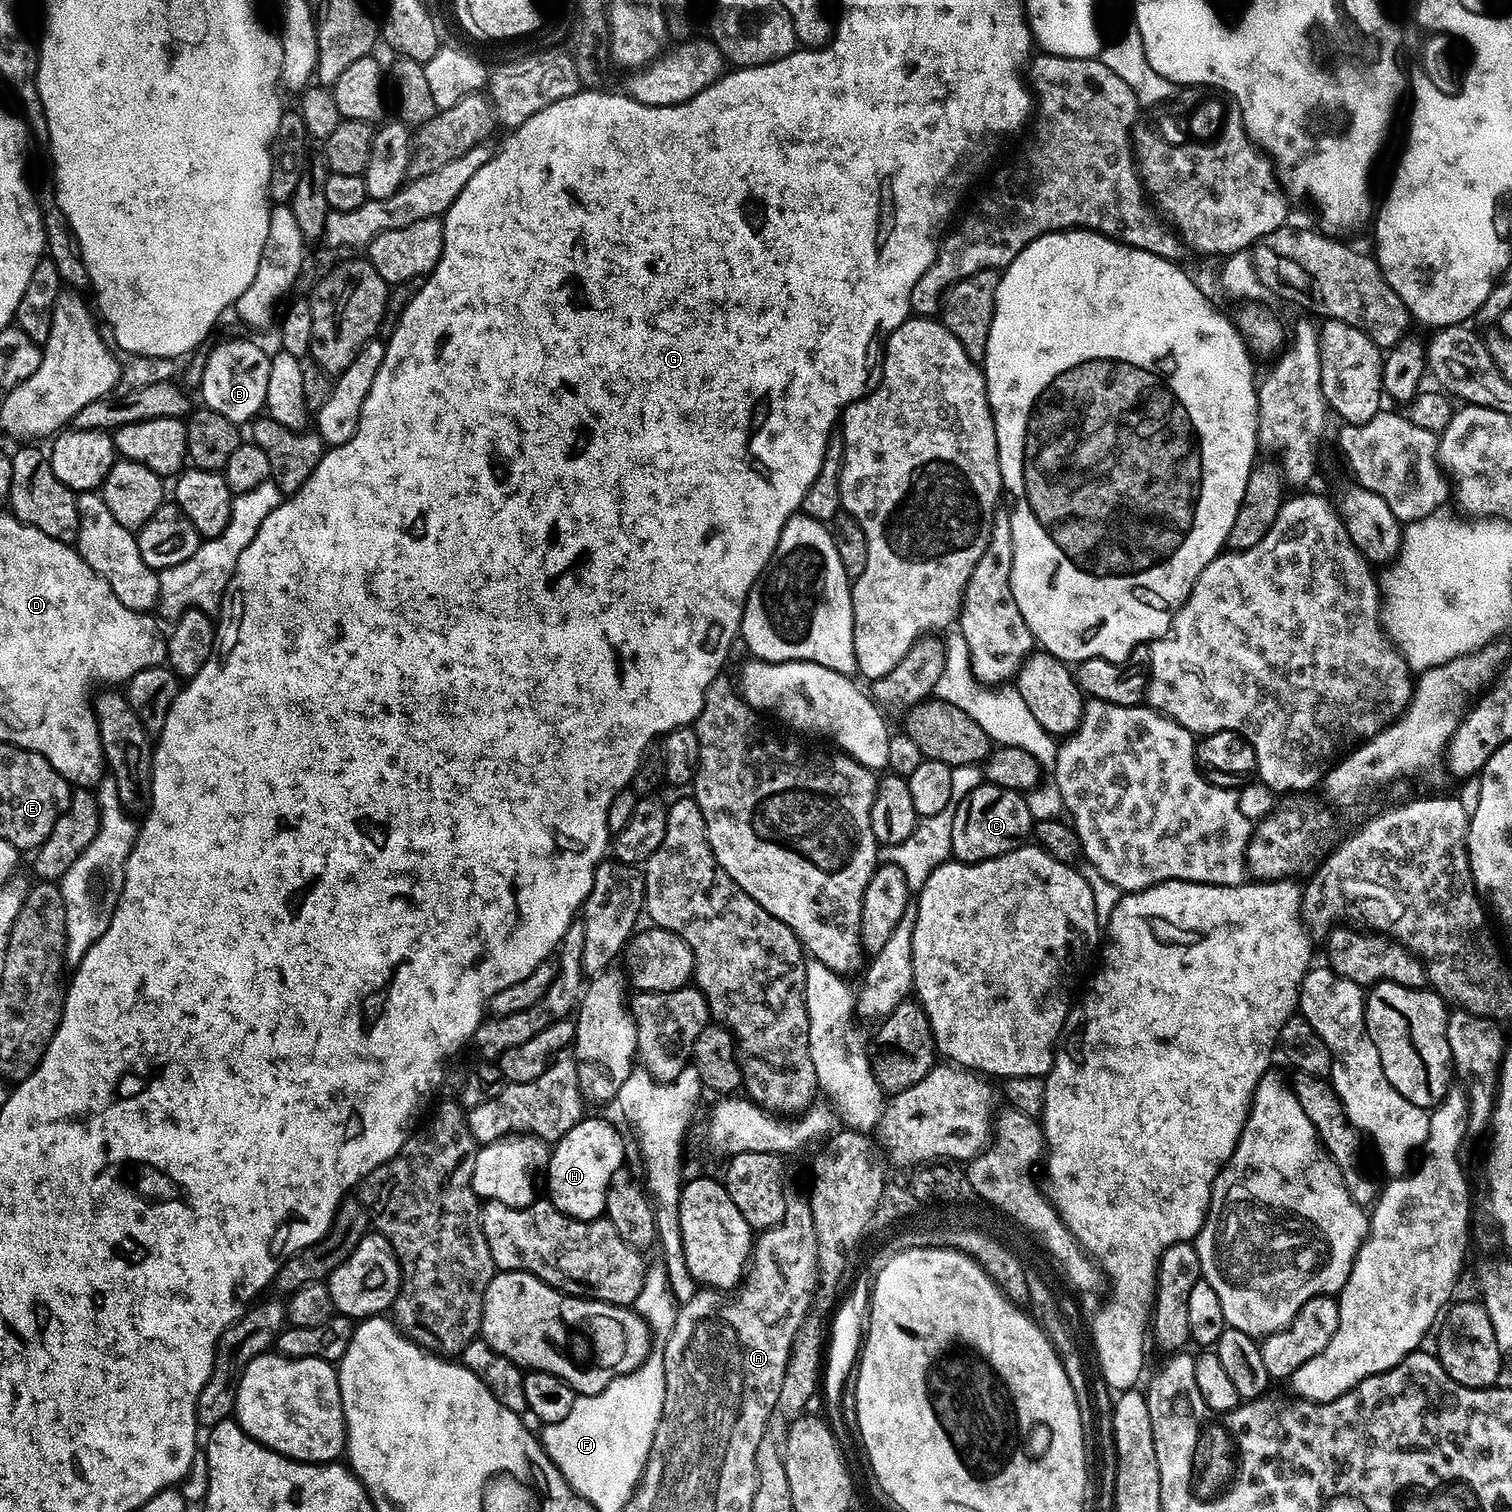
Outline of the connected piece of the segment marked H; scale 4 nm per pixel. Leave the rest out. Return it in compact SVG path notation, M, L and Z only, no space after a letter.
M596 1116L589 1120L581 1118L551 1145L546 1165L547 1199L559 1212L565 1212L575 1220L599 1220L605 1215L610 1178L624 1163L624 1140L619 1130L610 1121L599 1120Z

